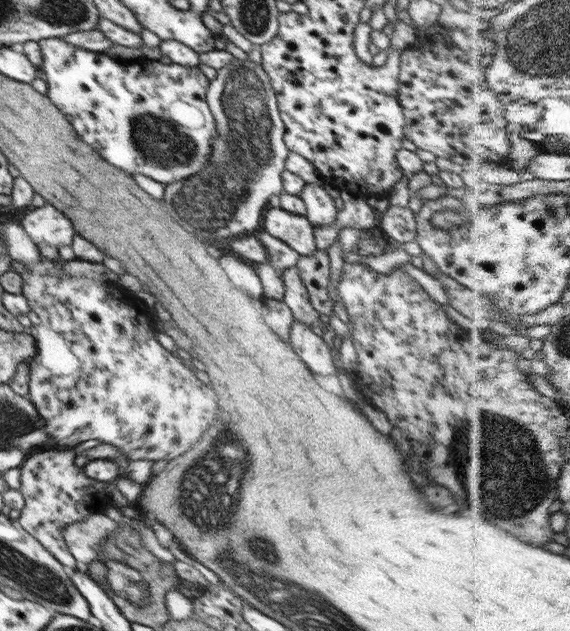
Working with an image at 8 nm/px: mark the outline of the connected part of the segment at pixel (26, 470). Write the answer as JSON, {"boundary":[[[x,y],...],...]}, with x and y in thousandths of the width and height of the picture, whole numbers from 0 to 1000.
{"boundary":[[[84,707],[72,718],[49,723],[37,745],[37,773],[44,800],[30,826],[116,900],[126,906],[139,900],[135,887],[119,873],[119,864],[109,849],[109,838],[123,829],[144,824],[156,815],[182,813],[188,802],[186,783],[202,777],[205,761],[172,764],[158,758],[130,729],[135,719],[114,708]]]}

